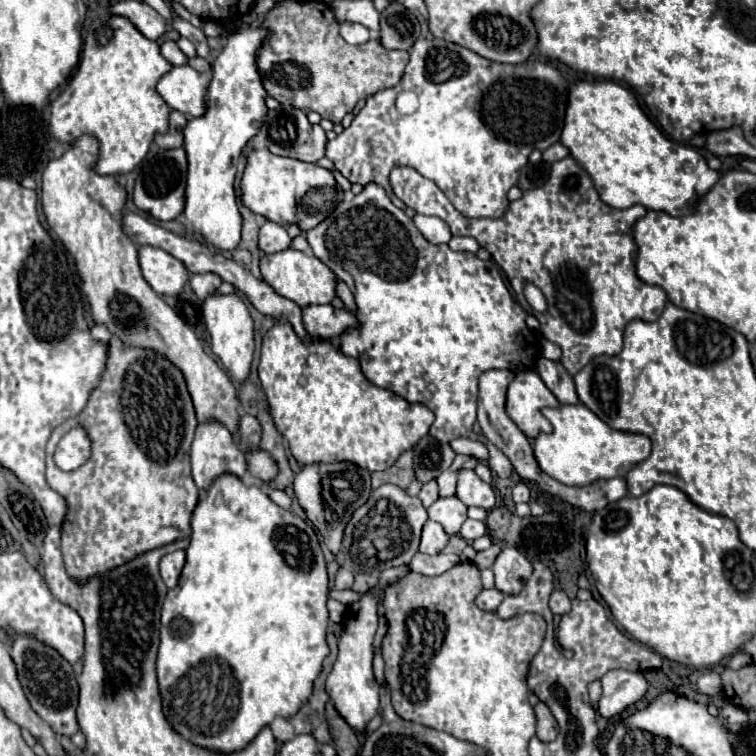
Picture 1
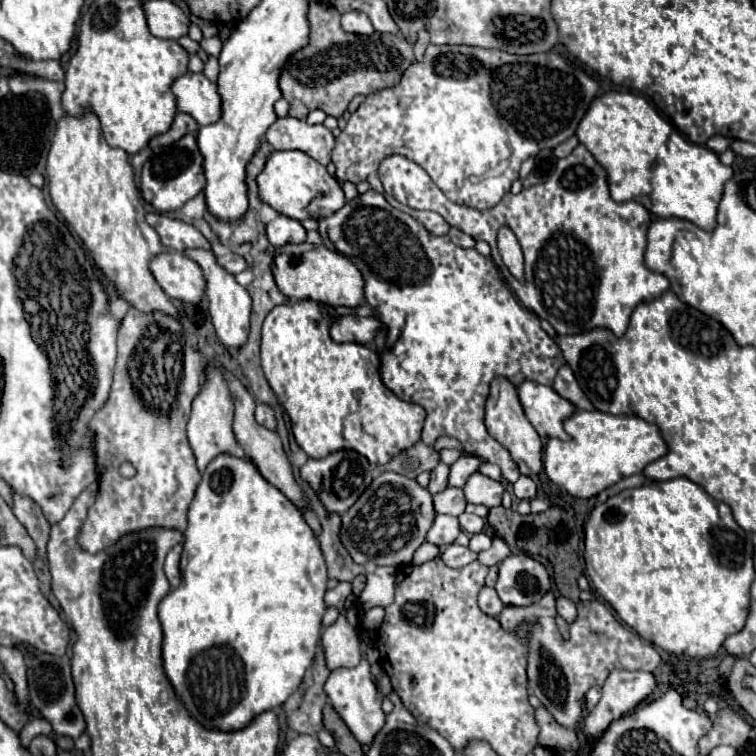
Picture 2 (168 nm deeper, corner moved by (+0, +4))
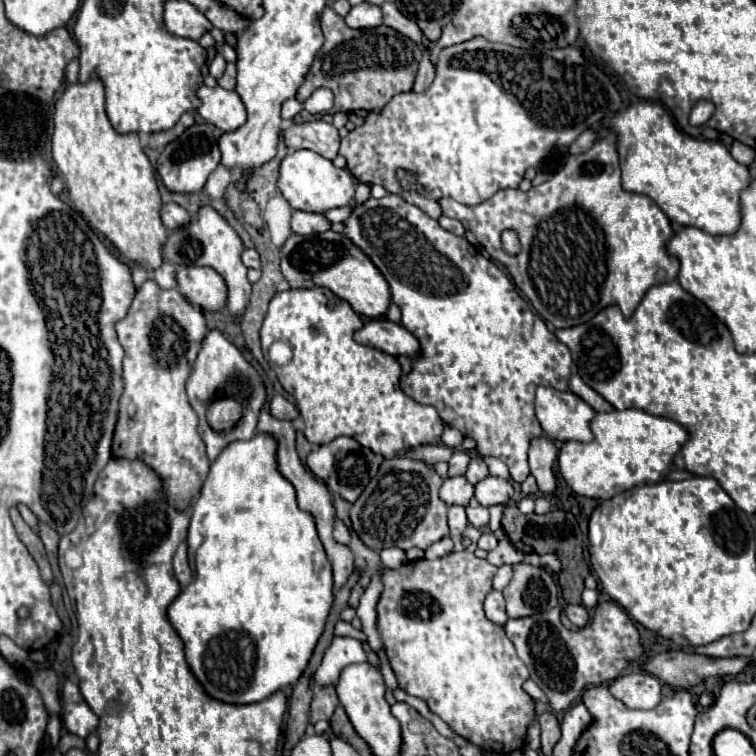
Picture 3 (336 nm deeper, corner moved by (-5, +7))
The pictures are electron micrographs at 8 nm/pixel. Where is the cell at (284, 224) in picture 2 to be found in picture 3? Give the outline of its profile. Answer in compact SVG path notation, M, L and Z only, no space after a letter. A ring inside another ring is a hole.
M294 211L292 213L292 231L298 235L312 235L330 229L330 221L322 213Z

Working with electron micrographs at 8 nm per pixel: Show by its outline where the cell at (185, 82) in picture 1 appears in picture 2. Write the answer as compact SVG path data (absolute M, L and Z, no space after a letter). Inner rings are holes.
M185 72L183 76L173 80L171 92L177 98L177 108L193 116L199 126L213 124L219 120L221 98L217 92L217 84L207 80L205 74Z

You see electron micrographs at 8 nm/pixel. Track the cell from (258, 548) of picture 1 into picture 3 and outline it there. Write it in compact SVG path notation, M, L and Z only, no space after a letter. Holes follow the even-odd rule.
M256 433L248 441L234 441L232 445L228 445L220 453L220 457L210 465L210 473L202 483L200 497L194 501L190 529L188 529L188 549L194 549L196 575L190 581L190 585L186 589L182 589L182 593L168 607L168 619L184 641L186 661L188 661L192 673L196 675L196 679L202 683L206 693L212 695L214 699L220 699L226 703L236 703L236 705L262 701L262 699L270 697L274 691L284 689L286 685L292 685L298 681L298 677L306 669L308 659L310 659L310 655L312 655L312 651L314 651L314 647L324 631L324 623L326 623L326 617L328 617L330 607L332 607L332 567L330 567L330 561L326 557L322 541L318 539L314 517L298 507L292 483L278 471L276 449L278 449L278 441L272 435Z

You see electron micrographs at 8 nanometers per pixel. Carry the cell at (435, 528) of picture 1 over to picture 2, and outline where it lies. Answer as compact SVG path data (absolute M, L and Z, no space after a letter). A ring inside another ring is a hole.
M439 514L435 516L435 522L431 526L431 530L427 532L427 542L435 544L435 546L449 546L455 542L457 534L461 532L459 528L459 520L455 516L445 516L445 514Z

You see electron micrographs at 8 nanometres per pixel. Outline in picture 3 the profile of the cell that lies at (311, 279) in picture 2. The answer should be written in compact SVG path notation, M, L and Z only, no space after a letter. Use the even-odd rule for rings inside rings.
M336 231L316 233L316 235L296 235L292 233L284 243L282 251L282 275L290 283L292 289L308 289L308 287L328 287L340 299L348 301L356 313L366 319L380 319L388 313L392 303L390 285L384 275L372 265L362 249L356 249L348 237Z

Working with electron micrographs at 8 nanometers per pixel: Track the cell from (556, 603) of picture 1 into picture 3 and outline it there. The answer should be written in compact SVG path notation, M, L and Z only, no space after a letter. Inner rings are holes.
M568 605L566 607L566 617L576 625L576 627L584 627L588 623L588 611L584 605Z

